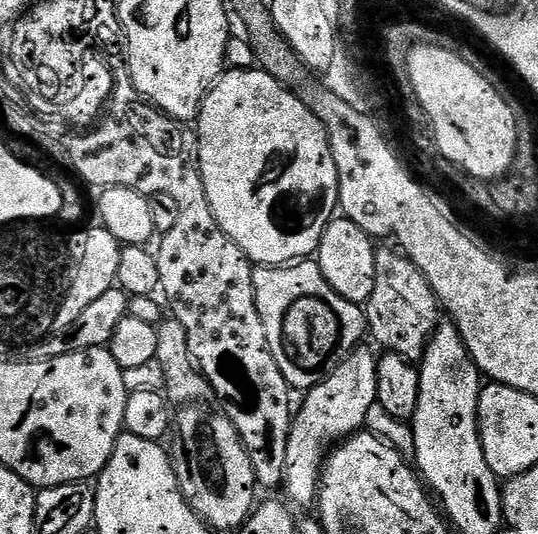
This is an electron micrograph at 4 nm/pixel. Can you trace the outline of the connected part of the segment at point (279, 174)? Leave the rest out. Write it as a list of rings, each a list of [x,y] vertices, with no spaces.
[[[229,69],[201,103],[196,127],[197,160],[207,201],[223,233],[243,249],[250,263],[284,267],[316,256],[319,241],[339,207],[339,177],[327,129],[308,105],[266,71]]]

